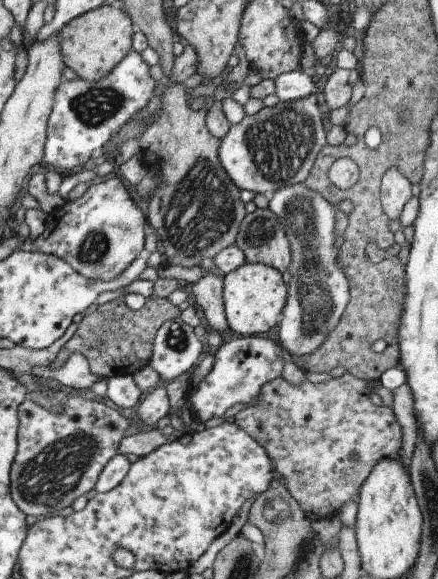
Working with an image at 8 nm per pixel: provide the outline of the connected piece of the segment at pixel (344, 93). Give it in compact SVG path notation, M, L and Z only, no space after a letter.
M337 68L327 77L323 88L323 99L328 111L339 109L349 101L351 86L357 80L355 70Z

